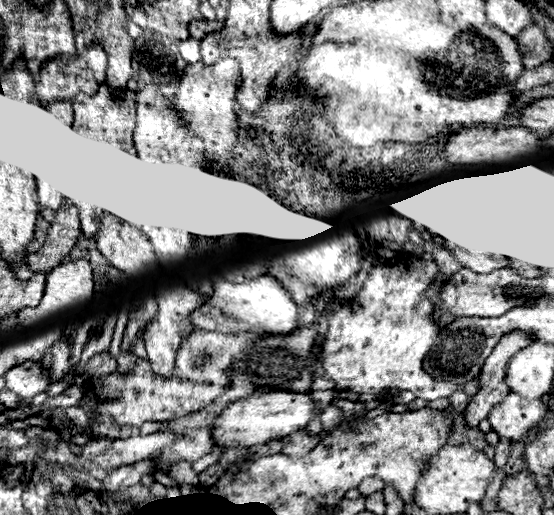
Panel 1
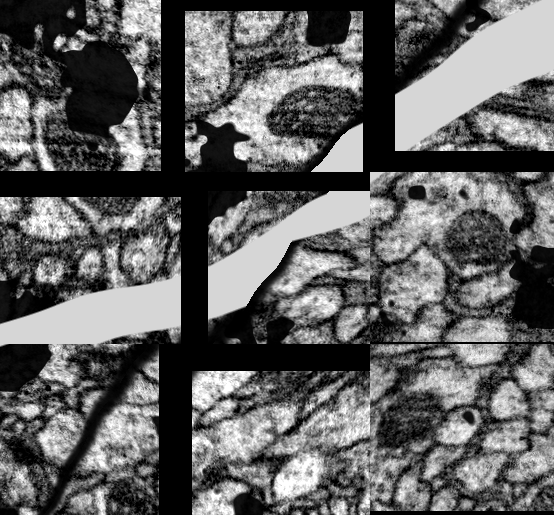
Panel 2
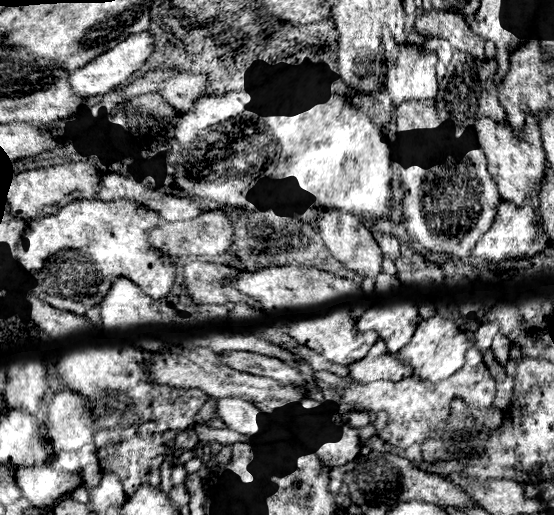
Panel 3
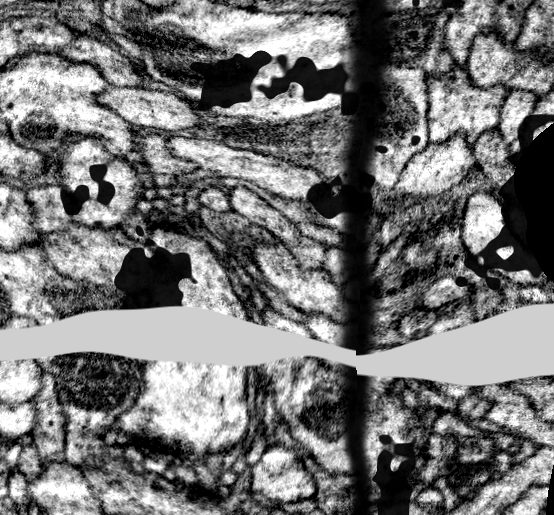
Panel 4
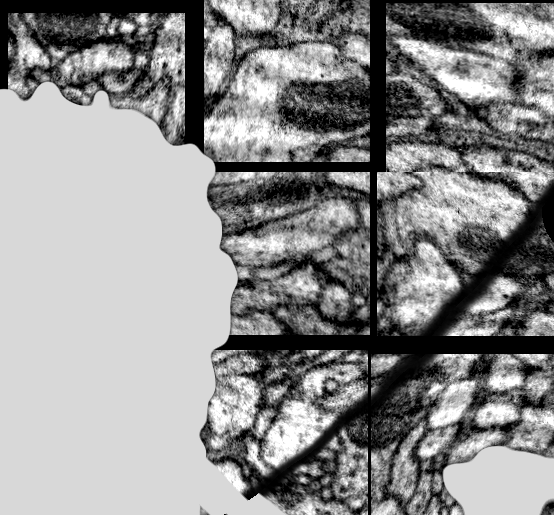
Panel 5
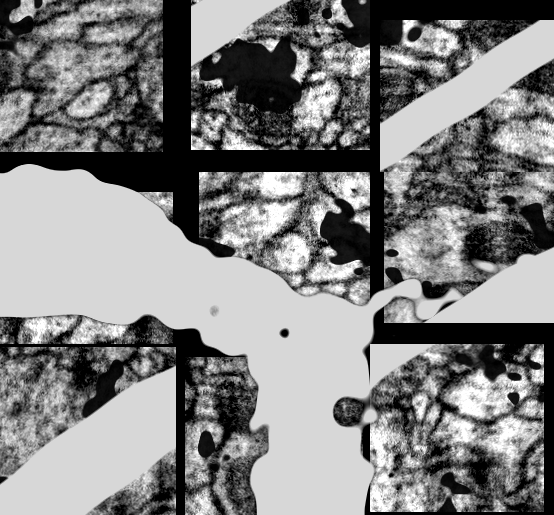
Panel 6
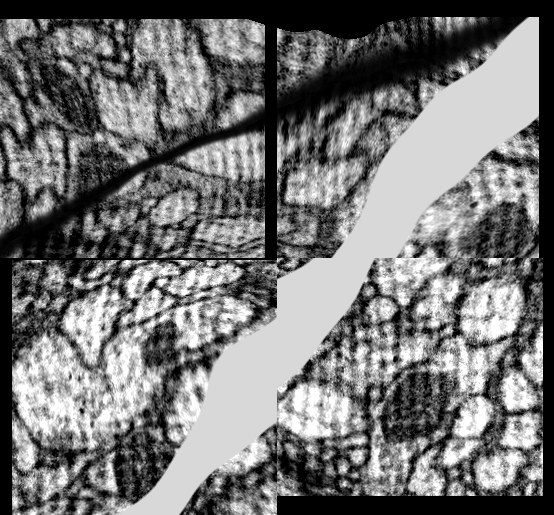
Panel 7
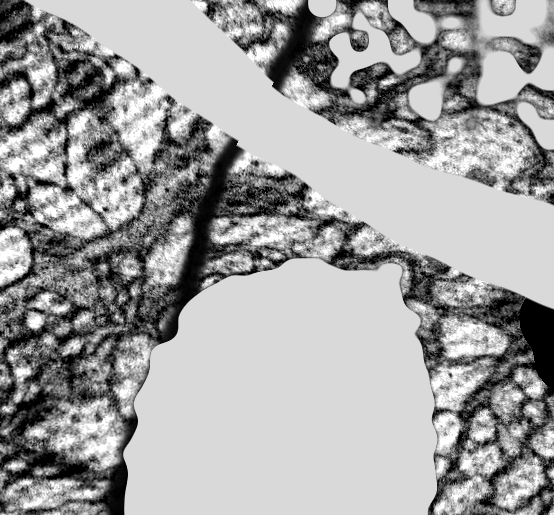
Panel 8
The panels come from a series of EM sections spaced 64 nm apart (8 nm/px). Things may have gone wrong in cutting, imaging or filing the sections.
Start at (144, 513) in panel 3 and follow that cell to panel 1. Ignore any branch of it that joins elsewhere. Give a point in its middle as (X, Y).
(458, 475)

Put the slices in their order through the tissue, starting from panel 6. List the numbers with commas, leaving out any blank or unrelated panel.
6, 3, 2, 7, 5, 4, 8, 1

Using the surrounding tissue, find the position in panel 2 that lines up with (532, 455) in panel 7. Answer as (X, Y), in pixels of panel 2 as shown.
(522, 459)

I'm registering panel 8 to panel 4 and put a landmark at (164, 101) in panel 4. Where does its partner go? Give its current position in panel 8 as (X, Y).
(348, 122)

